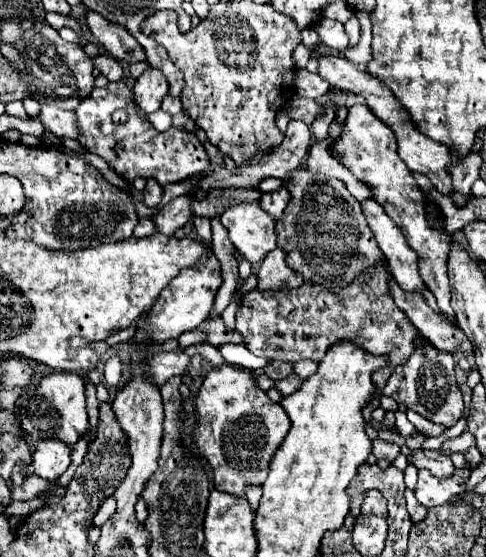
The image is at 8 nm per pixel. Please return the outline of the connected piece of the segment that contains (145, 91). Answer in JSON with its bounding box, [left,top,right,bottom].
[133,67,167,113]

